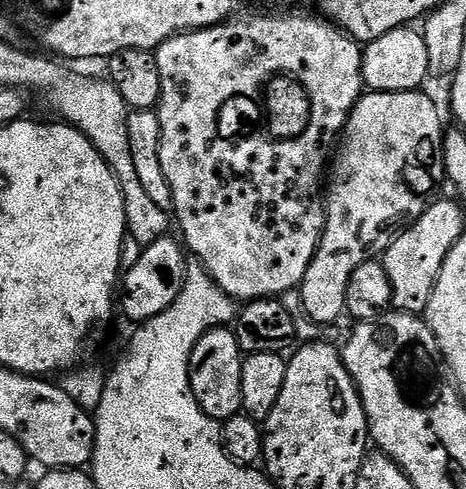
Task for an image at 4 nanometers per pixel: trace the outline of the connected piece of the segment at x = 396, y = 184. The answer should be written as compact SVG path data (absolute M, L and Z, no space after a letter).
M379 90L376 93L362 93L361 99L353 105L353 110L349 114L339 139L339 149L332 159L331 169L327 174L327 189L323 194L325 199L323 236L317 254L307 268L307 276L303 276L299 287L303 308L307 312L310 323L318 322L321 326L329 326L332 322L339 321L341 314L343 318L346 313L347 284L351 284L351 276L355 268L359 268L365 262L380 259L389 243L405 227L419 220L419 216L423 216L427 199L430 197L428 194L437 185L440 187L446 181L444 147L441 114L425 92Z

